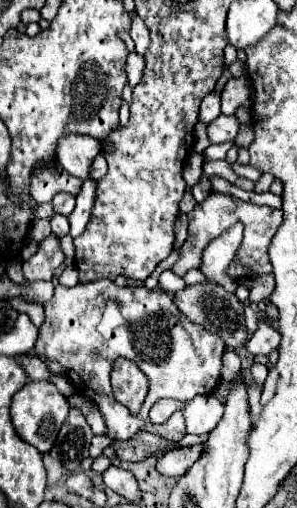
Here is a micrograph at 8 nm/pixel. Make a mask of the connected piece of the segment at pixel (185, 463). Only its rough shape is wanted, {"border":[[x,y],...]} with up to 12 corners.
{"border":[[202,445],[170,449],[156,469],[180,477],[200,457]]}

